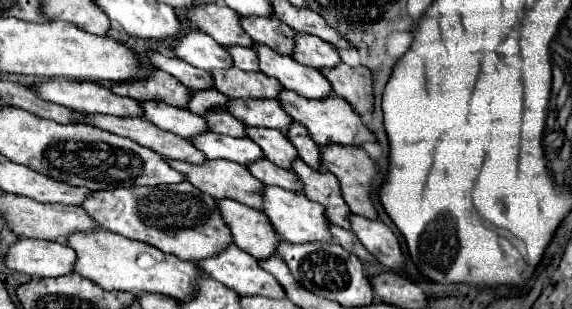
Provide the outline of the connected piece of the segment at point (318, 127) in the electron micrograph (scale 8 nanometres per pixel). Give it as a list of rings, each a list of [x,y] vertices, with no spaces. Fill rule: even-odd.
[[[282,90],[282,94],[278,96],[280,104],[284,106],[284,110],[288,110],[288,114],[304,124],[310,132],[310,136],[316,140],[316,144],[326,146],[326,144],[342,144],[342,146],[362,146],[364,142],[376,142],[376,136],[362,124],[360,116],[354,112],[354,108],[338,98],[338,96],[328,96],[324,100],[304,100],[302,96],[296,96],[294,92]]]

